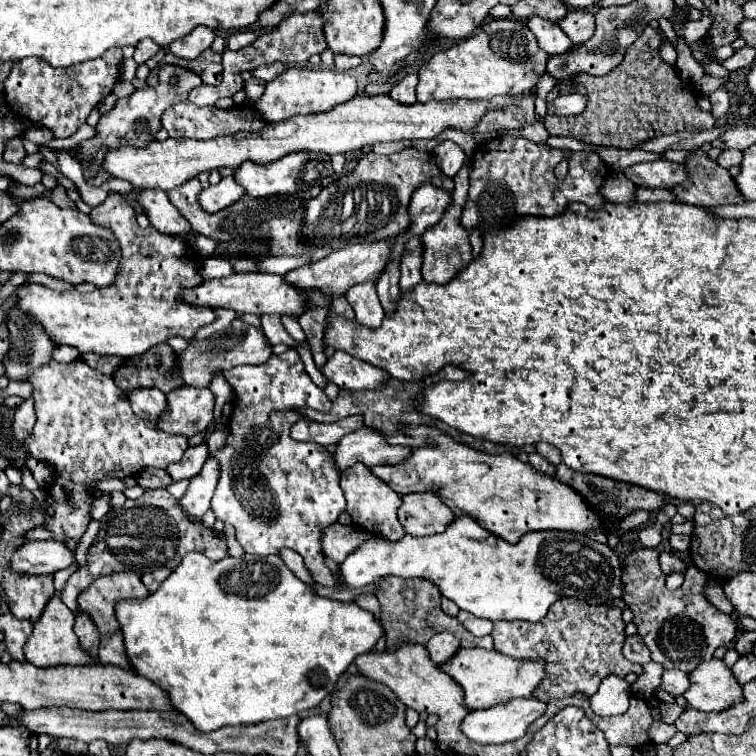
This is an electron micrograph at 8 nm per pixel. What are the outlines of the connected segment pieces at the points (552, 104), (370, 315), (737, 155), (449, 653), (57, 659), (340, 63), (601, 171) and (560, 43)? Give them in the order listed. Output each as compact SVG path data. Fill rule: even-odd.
M568 93L568 95L559 95L554 100L547 103L547 113L550 115L570 116L576 113L582 113L586 107L586 97L580 93Z
M358 283L346 291L346 299L356 313L356 321L368 329L378 329L384 319L384 309L376 295L376 283Z
M726 149L720 153L720 157L716 159L716 163L720 167L734 167L734 165L742 165L742 151L734 151L734 149Z
M448 631L438 633L428 641L428 651L436 665L444 665L446 661L450 661L458 649L460 649L460 639Z
M75 561L70 567L57 571L53 575L53 583L55 588L54 597L48 601L44 613L40 615L40 619L34 623L34 631L26 643L24 655L30 663L34 663L36 667L56 667L56 665L90 665L94 663L94 659L82 649L80 641L76 639L74 631L70 629L70 609L60 601L60 591L70 575L78 568Z
M336 55L334 63L336 63L338 71L348 71L352 67L358 67L362 63L362 59L360 57L350 57L350 55Z
M496 137L496 139L492 139L492 141L488 141L488 143L482 143L482 145L478 145L476 147L476 155L472 157L472 171L470 171L470 191L468 191L468 199L466 199L466 205L464 205L464 209L462 209L462 219L460 219L460 223L462 223L462 227L466 229L466 231L474 231L474 229L478 229L480 233L496 233L496 229L504 229L510 221L514 221L514 219L522 219L522 217L554 217L554 215L560 215L560 213L564 213L566 211L566 207L570 205L570 203L584 203L584 205L588 205L590 209L602 209L608 201L604 199L604 195L600 193L600 187L604 185L604 181L606 181L606 177L610 175L610 167L598 157L598 153L576 153L576 151L566 151L566 149L550 149L550 145L546 145L546 143L532 143L532 141L528 141L528 139L524 139L524 137ZM562 159L568 159L568 175L564 177L564 179L558 179L556 175L554 175L554 167L562 161Z
M530 17L528 21L528 27L530 31L536 35L538 39L538 45L550 53L550 55L560 55L560 53L566 53L572 43L570 39L562 33L562 29L552 23L552 21L546 21L546 19L538 19L538 17Z

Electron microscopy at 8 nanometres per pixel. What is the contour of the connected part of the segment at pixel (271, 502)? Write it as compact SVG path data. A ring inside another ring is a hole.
M288 349L282 355L272 355L270 361L262 365L238 365L224 371L224 377L232 385L236 399L230 417L230 435L226 445L214 455L222 471L216 493L212 497L212 511L216 513L216 519L234 525L236 539L246 553L270 555L278 553L280 547L290 547L304 557L304 563L310 569L314 581L326 587L334 587L336 577L324 565L320 551L320 531L334 523L346 509L346 499L338 485L340 473L334 463L334 455L328 453L324 445L302 443L290 437L292 425L304 417L300 411L302 407L326 413L332 409L332 401L320 387L310 381L308 373L304 371L304 363L294 349Z

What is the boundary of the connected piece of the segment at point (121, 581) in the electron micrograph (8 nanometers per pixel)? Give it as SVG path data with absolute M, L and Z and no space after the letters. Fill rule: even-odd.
M112 573L112 575L104 575L98 577L86 591L80 593L80 609L88 611L88 615L92 617L92 621L96 623L98 631L100 631L100 651L98 651L98 661L102 665L118 665L124 669L132 669L128 657L126 657L126 647L122 641L122 631L120 631L120 623L116 619L116 611L114 611L114 601L122 601L122 599L146 599L150 595L150 591L144 587L144 583L140 581L140 577L136 573Z

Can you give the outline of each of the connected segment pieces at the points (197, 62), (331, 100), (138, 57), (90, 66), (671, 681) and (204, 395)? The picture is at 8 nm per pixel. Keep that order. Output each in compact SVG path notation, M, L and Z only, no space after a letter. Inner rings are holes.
M206 49L206 53L202 53L198 59L180 59L172 53L166 53L164 63L174 63L180 67L186 67L190 71L196 71L204 83L210 85L220 85L222 81L222 63L220 63L220 53L214 53L212 49Z
M290 67L266 85L264 95L254 103L254 107L266 121L282 121L298 113L306 115L306 113L320 113L332 109L342 101L350 101L350 97L354 97L356 91L358 91L356 79L348 73L338 73L330 69Z
M144 39L136 45L136 53L134 53L134 61L136 63L146 63L150 57L154 57L158 51L162 51L164 47L154 45L150 39Z
M108 49L102 57L82 65L72 65L70 69L54 69L50 65L42 65L42 61L34 61L34 57L28 57L26 61L18 61L4 81L6 103L20 117L48 127L54 137L70 137L86 121L90 111L112 93L116 79L120 79L120 65L120 49Z
M668 669L662 675L662 689L670 691L672 695L680 695L690 687L690 675L680 669Z
M184 387L174 389L168 397L168 409L158 421L158 427L166 433L192 437L212 423L214 393L208 387Z

